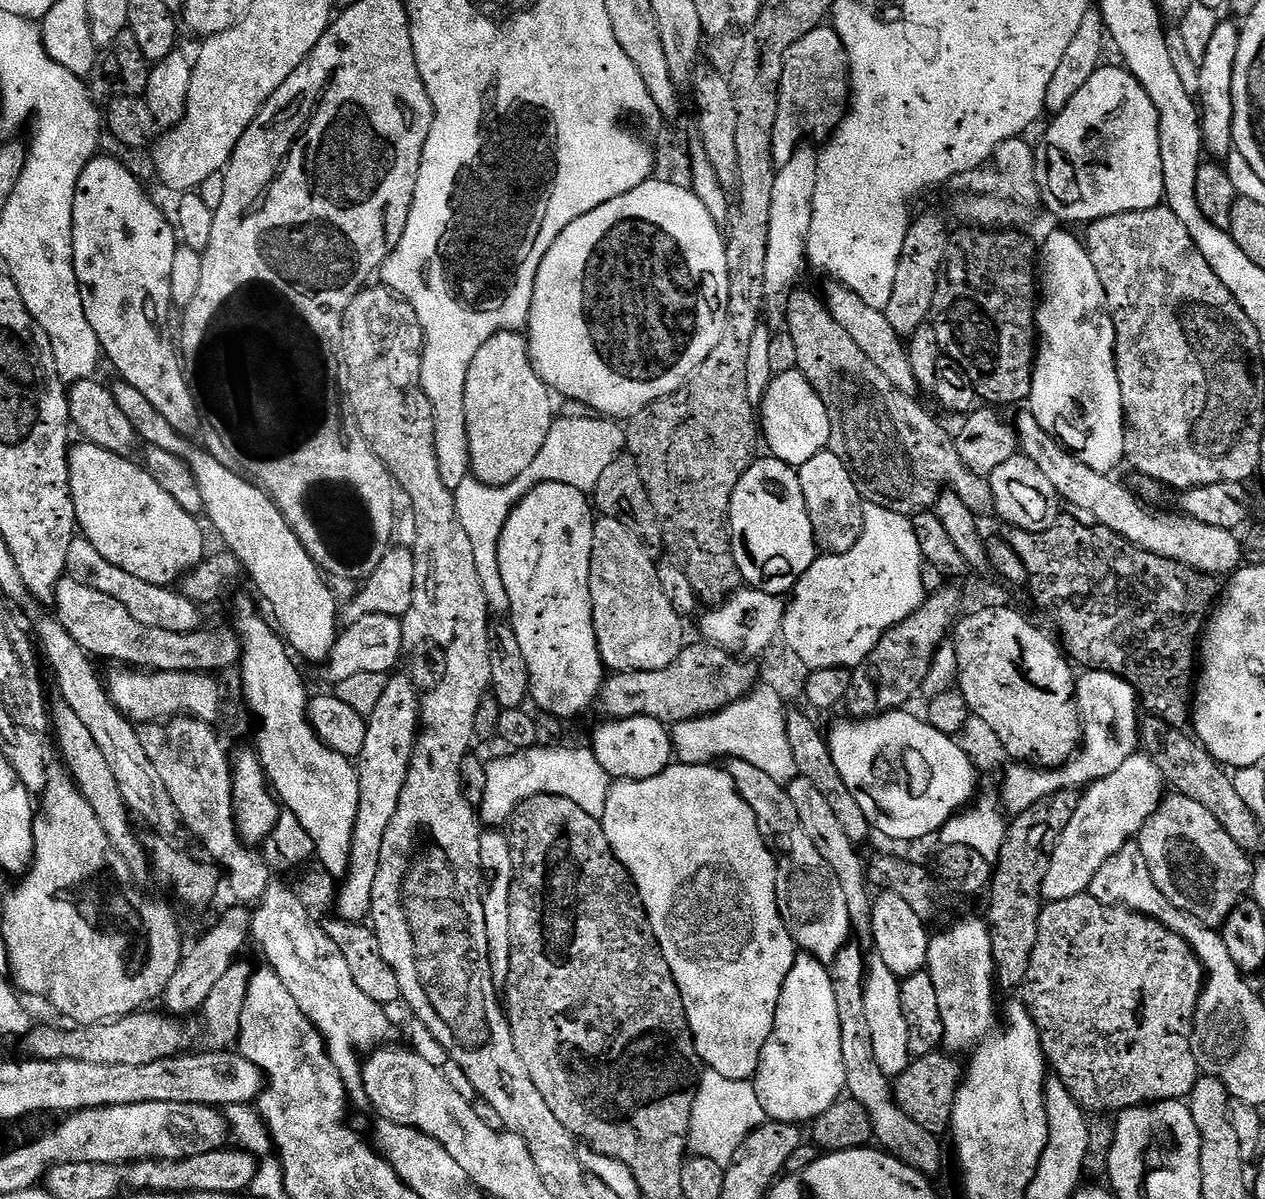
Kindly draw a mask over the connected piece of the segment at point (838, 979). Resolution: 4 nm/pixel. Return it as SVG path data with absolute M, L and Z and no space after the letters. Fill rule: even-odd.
M847 943L838 954L836 961L830 966L834 999L838 1001L838 1022L842 1026L842 1062L846 1070L846 1092L851 1099L857 1100L867 1110L872 1123L872 1134L875 1143L894 1158L906 1162L906 1166L910 1166L932 1178L935 1177L935 1172L939 1170L940 1163L944 1160L944 1152L940 1149L942 1140L941 1137L922 1130L922 1126L918 1126L918 1122L914 1122L914 1118L910 1118L898 1107L894 1099L893 1081L882 1070L882 1066L878 1066L878 1062L874 1062L874 1042L870 1042L870 1026L866 1022L866 1002L864 1001L866 959L864 960L864 956L860 951L862 951L862 948L859 943Z

